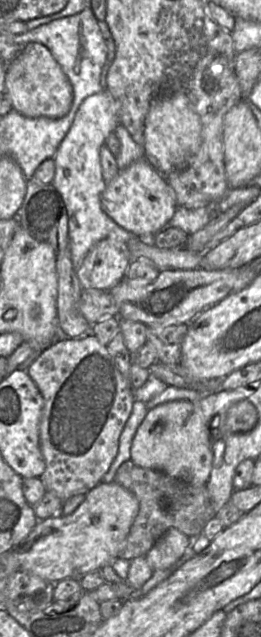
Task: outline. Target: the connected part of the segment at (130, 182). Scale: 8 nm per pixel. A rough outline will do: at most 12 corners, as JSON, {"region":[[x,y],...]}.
{"region":[[146,159],[119,170],[101,205],[137,237],[154,237],[177,209]]}

